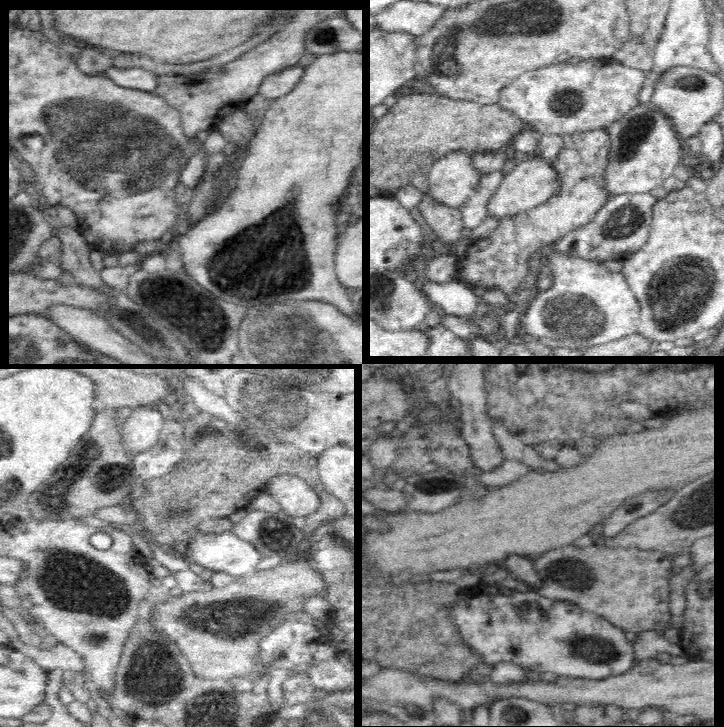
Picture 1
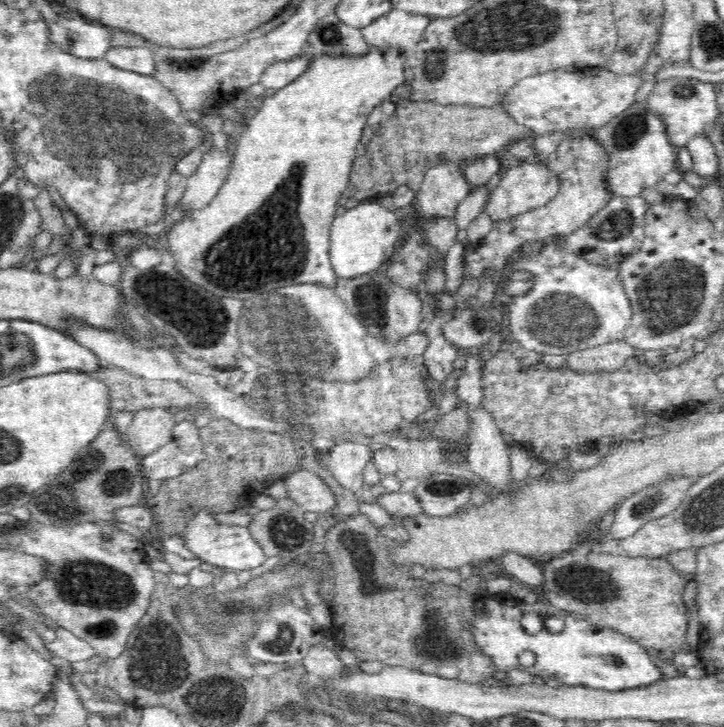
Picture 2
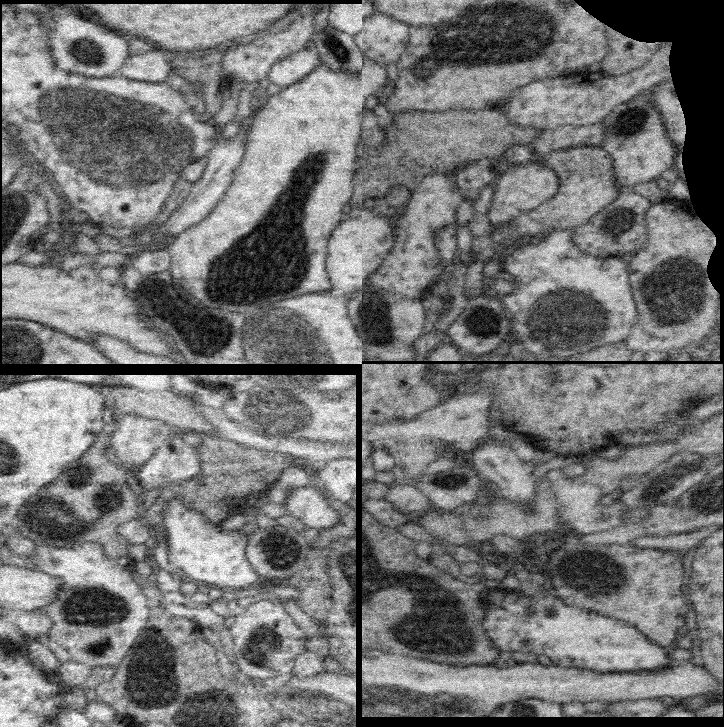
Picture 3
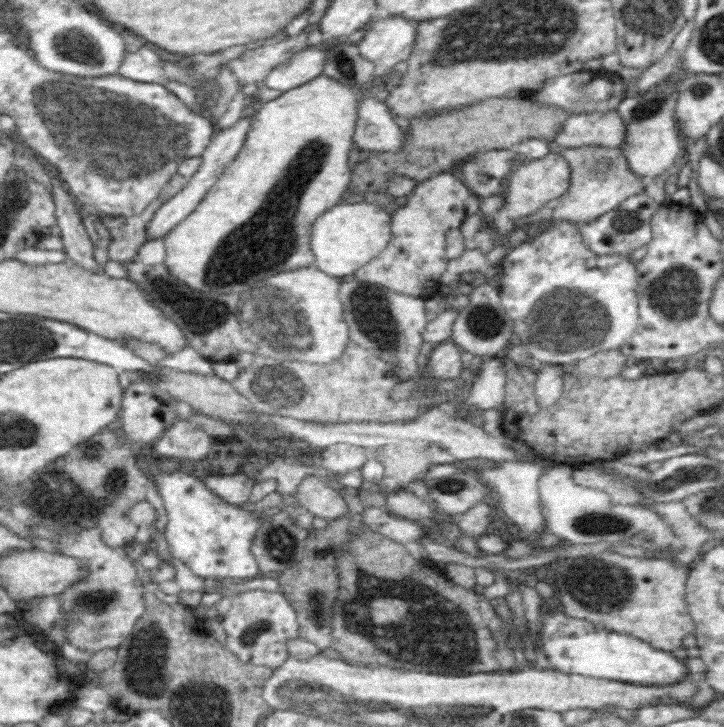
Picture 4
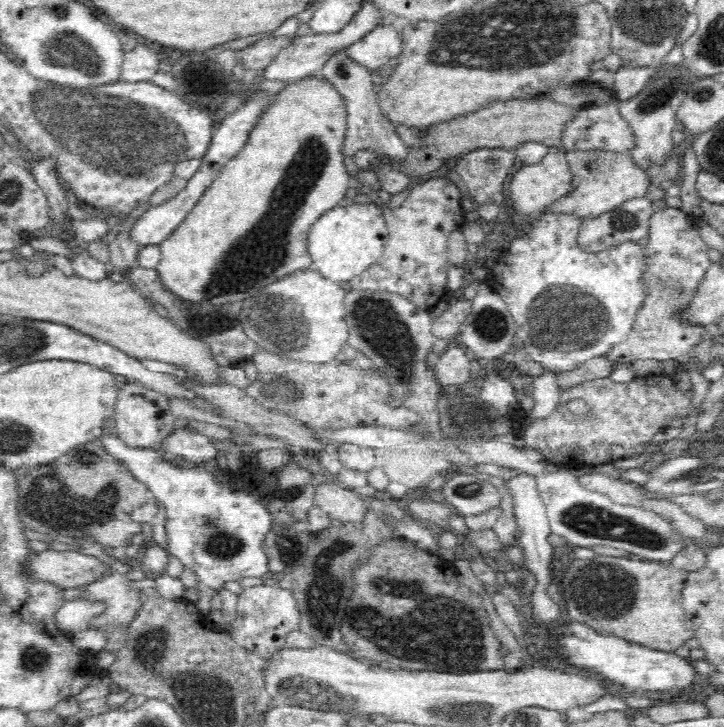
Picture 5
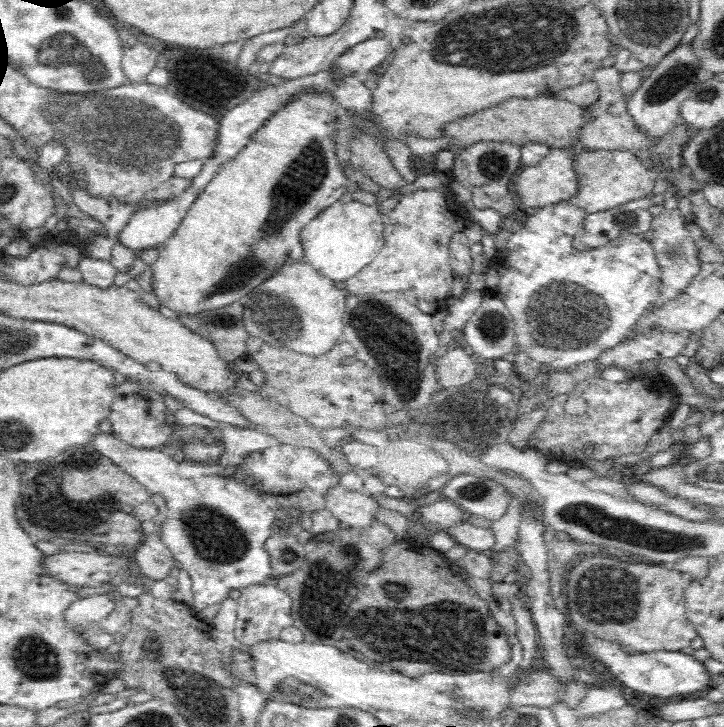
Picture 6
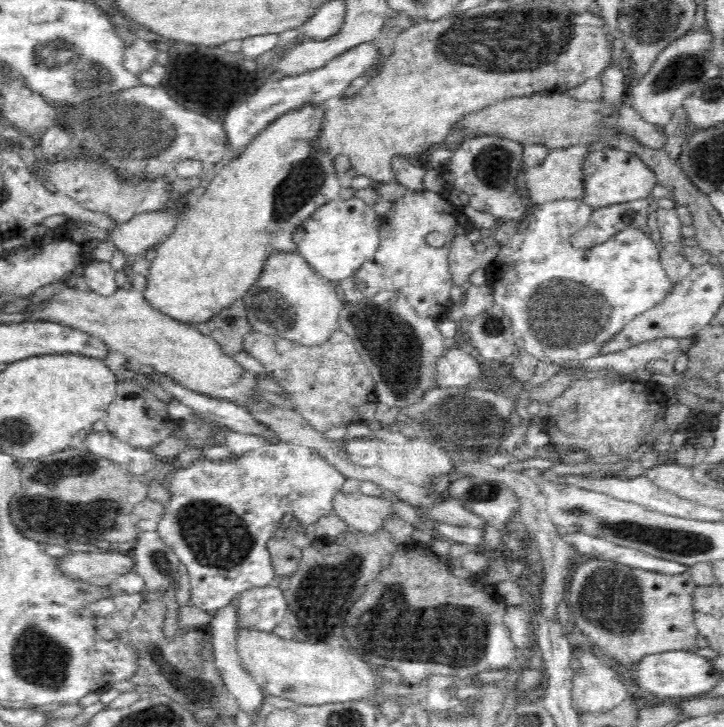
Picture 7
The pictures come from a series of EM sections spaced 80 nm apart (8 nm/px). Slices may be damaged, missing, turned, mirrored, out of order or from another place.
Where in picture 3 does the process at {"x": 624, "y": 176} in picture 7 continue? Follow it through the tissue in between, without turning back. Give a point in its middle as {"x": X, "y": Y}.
{"x": 588, "y": 186}

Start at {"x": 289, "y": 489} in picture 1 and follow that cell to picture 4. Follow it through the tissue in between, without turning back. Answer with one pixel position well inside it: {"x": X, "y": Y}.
{"x": 315, "y": 495}

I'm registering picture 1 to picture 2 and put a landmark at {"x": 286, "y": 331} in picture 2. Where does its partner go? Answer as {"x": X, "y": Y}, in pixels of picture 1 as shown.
{"x": 291, "y": 341}

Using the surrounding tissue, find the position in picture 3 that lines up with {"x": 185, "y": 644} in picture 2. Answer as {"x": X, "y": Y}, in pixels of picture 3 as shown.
{"x": 181, "y": 662}

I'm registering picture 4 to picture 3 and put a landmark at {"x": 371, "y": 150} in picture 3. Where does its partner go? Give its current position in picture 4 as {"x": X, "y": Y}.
{"x": 378, "y": 148}

